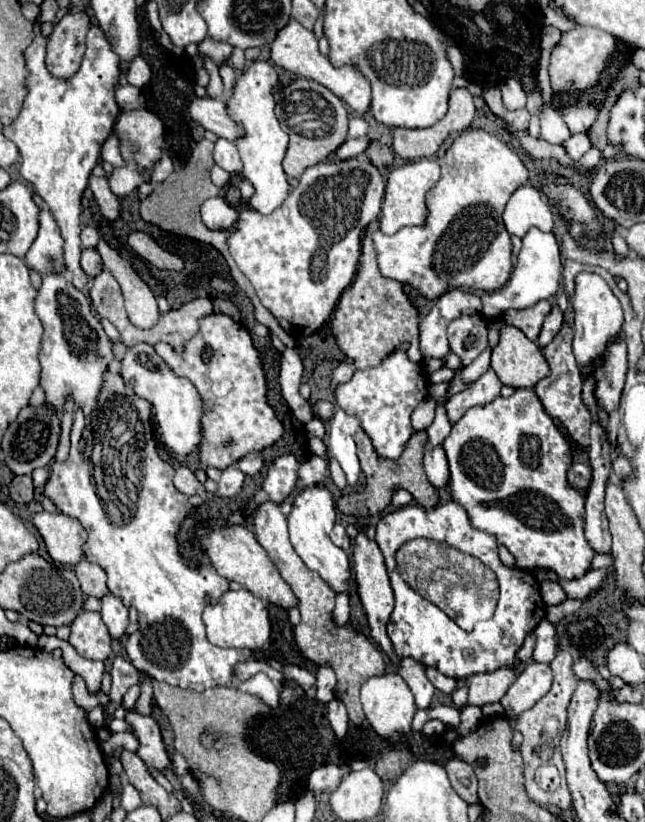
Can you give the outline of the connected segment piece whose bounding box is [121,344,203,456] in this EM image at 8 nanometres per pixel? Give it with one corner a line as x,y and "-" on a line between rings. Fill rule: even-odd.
137,344
127,350
121,362
121,374
125,382
133,382
135,394
139,394
141,398
153,404
161,438
167,450
175,454
183,454
183,456
195,452
203,440
201,436
203,402
195,386
187,378
173,374
173,370
161,360
161,356
149,344

